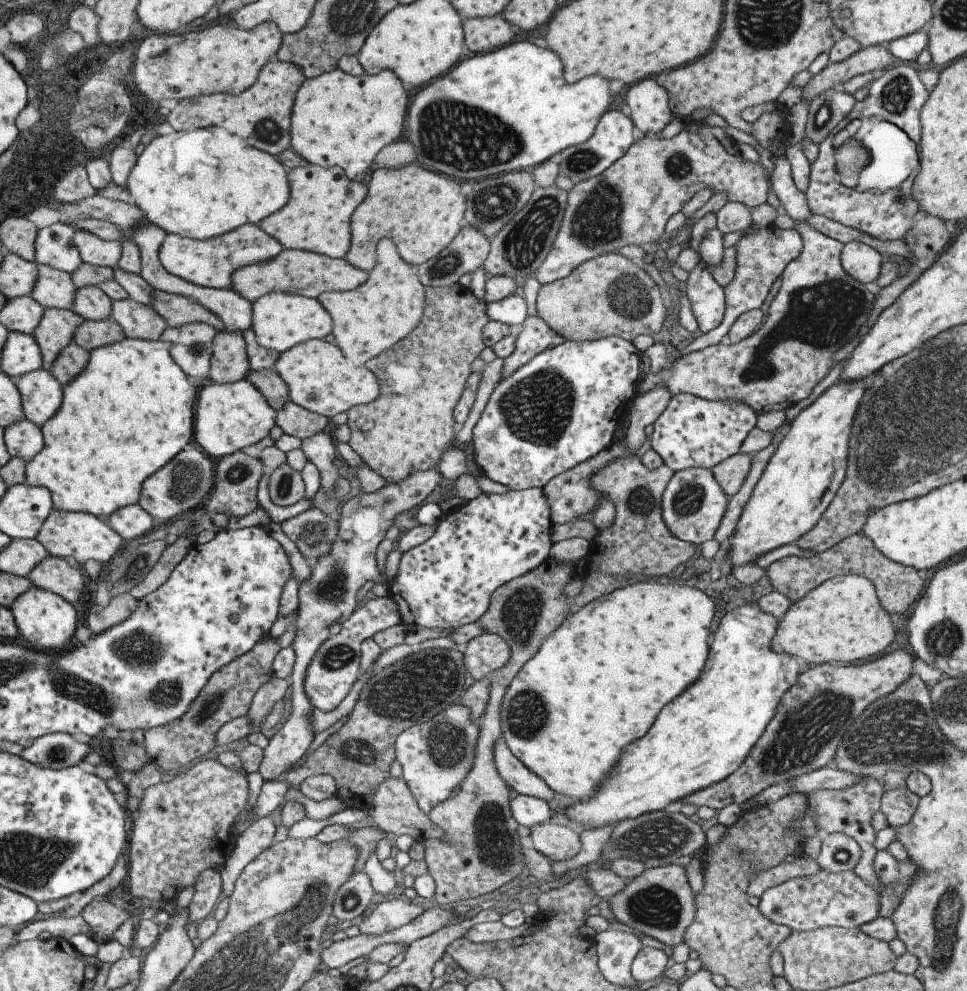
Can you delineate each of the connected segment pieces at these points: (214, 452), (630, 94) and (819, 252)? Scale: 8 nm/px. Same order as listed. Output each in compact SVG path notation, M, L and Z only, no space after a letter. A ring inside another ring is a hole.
M246 379L230 383L204 384L197 394L193 413L192 437L209 456L225 456L241 451L267 436L274 425L276 412L265 402L263 395Z
M653 78L641 80L625 92L625 106L635 128L645 132L660 132L673 117L667 91Z
M779 156L775 160L774 170L771 174L771 188L777 195L777 200L783 205L785 214L795 221L793 228L801 235L803 244L801 254L789 262L781 273L781 284L769 304L765 322L739 342L730 345L724 345L721 342L709 345L677 357L659 372L648 371L639 382L637 394L645 394L653 387L664 387L668 390L669 396L681 392L694 394L710 401L735 399L749 405L757 415L771 411L783 411L809 396L813 386L830 370L831 355L855 336L859 326L865 325L874 303L874 296L863 284L852 279L843 270L840 263L843 245L838 240L826 237L804 222L811 212L808 209L805 195L793 182L789 161L783 156Z

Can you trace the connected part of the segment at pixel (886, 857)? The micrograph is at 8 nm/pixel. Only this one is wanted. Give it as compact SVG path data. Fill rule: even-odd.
M886 850L876 851L872 867L882 882L883 891L879 891L880 909L878 916L891 916L906 886L916 871L913 863L899 863Z

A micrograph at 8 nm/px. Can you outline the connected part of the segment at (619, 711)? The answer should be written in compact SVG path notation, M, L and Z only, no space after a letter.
M636 583L619 587L609 594L590 600L587 604L571 610L569 614L548 634L539 645L539 650L515 673L500 702L500 736L511 754L538 776L555 794L565 794L576 801L588 799L599 781L614 767L621 746L641 738L653 724L659 710L679 696L703 670L707 656L707 636L713 618L713 602L702 591L691 586L677 584Z

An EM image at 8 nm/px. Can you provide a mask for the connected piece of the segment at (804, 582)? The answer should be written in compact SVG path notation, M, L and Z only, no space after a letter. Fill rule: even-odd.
M859 533L841 539L838 543L808 559L789 555L773 561L766 568L766 576L772 590L786 596L791 602L805 596L815 586L841 574L855 574L870 580L875 587L876 595L883 610L888 614L903 614L915 600L921 596L925 586L917 570L904 567L881 554L873 543Z

